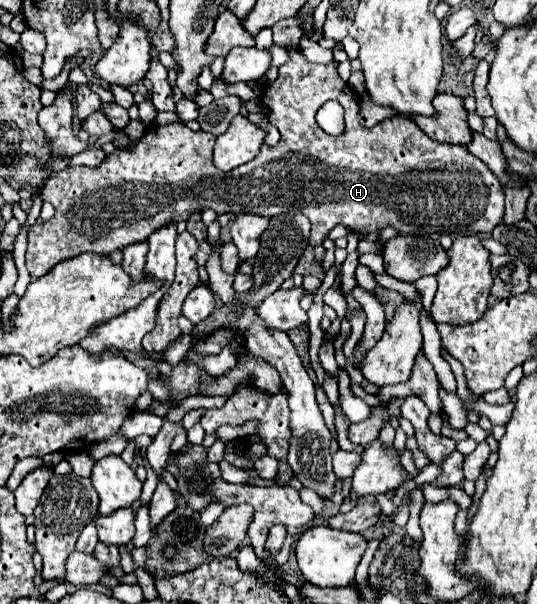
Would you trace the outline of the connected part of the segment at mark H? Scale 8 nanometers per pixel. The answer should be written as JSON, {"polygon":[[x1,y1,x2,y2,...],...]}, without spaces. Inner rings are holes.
{"polygon":[[293,48,291,50,291,60,283,66,279,66,279,78,265,86,265,90,261,92,261,104,263,108,267,110,265,116,269,118,269,122,281,132,281,140,279,144,275,146,269,146,269,144,263,144,259,156,255,156,255,160,251,160,251,164,243,164,243,168,235,168,231,172,221,172,219,168,215,168,215,164,211,162,211,156,213,156,213,142,215,142,215,136,211,136,209,132,193,132,191,128,187,128,185,124,181,122,175,122,175,124,169,124,169,126,151,126,147,128,147,132,143,134,143,138,131,146,131,148,117,148,113,154,107,154,105,160,101,162,101,166,95,166,95,168,89,168,89,166,77,166,77,168,65,168,57,174,53,174,45,186,43,186,43,200,45,202,51,202,53,208,55,208,55,216,47,222,43,222,41,226,33,226,29,230,29,246,27,246,27,270,31,276,39,278,43,276,47,270,51,270,51,266,55,266,57,262,61,260,69,260,69,258,75,258,83,252,95,252,95,254,103,254,103,256,109,256,111,252,115,250,125,250,129,244,137,244,137,242,145,242,155,230,171,224,171,222,181,222,181,220,187,220,195,210,205,210,205,208,211,208,215,210,217,214,225,214,225,212,231,212,231,214,257,214,257,216,265,216,265,218,273,218,273,216,279,216,279,214,285,214,285,212,301,212,305,214,313,228,311,228,311,236,309,236,309,246,321,246,323,240,327,238,327,234,335,228,335,226,345,226,353,232,363,232,363,234,369,234,369,232,379,232,387,226,395,228,399,234,403,236,409,236,409,234,453,234,453,232,491,232,501,220,503,220,503,186,501,182,497,180,497,176,481,162,481,160,475,160,475,156,471,156,471,152,467,152,465,146,453,146,453,144,441,144,441,142,435,142,431,140,425,132,421,132,421,128,407,116,393,116,393,118,387,118,385,122,379,122,375,124,373,128,363,128,359,124,359,96,349,88,347,82,343,82,337,74,337,66,335,64,311,64,305,60,305,56],[327,100,337,100,343,108,345,108,345,132,339,134,339,136,331,136,331,134,325,134,319,124,315,122,315,114,317,110,323,106,323,102]]}

